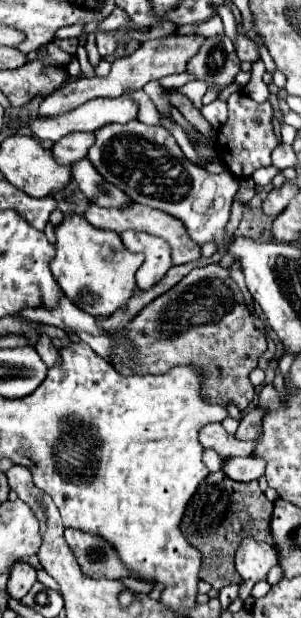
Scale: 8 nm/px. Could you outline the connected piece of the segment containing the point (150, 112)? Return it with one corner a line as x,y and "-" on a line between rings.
125,91
125,95
129,95
133,101
139,103
139,121
143,121
147,125
161,125
159,123
159,111
155,109
155,105
147,97
147,93
143,93
143,91

